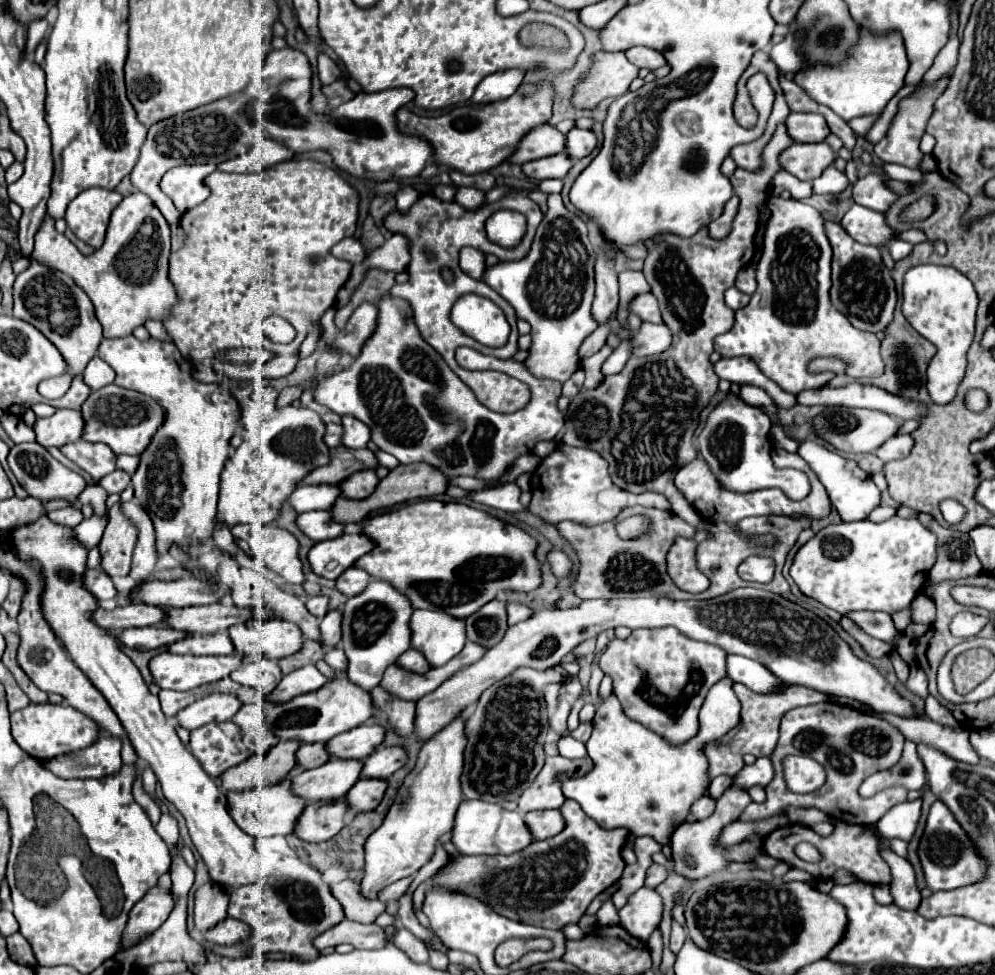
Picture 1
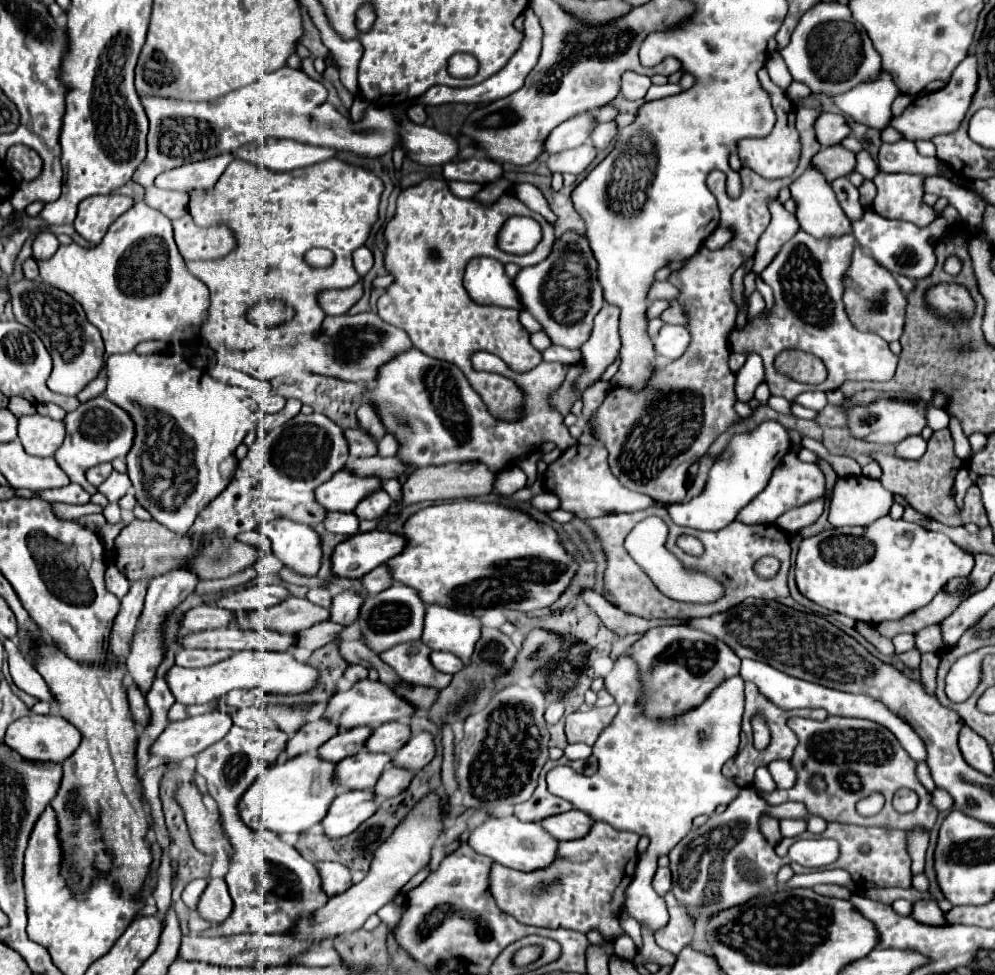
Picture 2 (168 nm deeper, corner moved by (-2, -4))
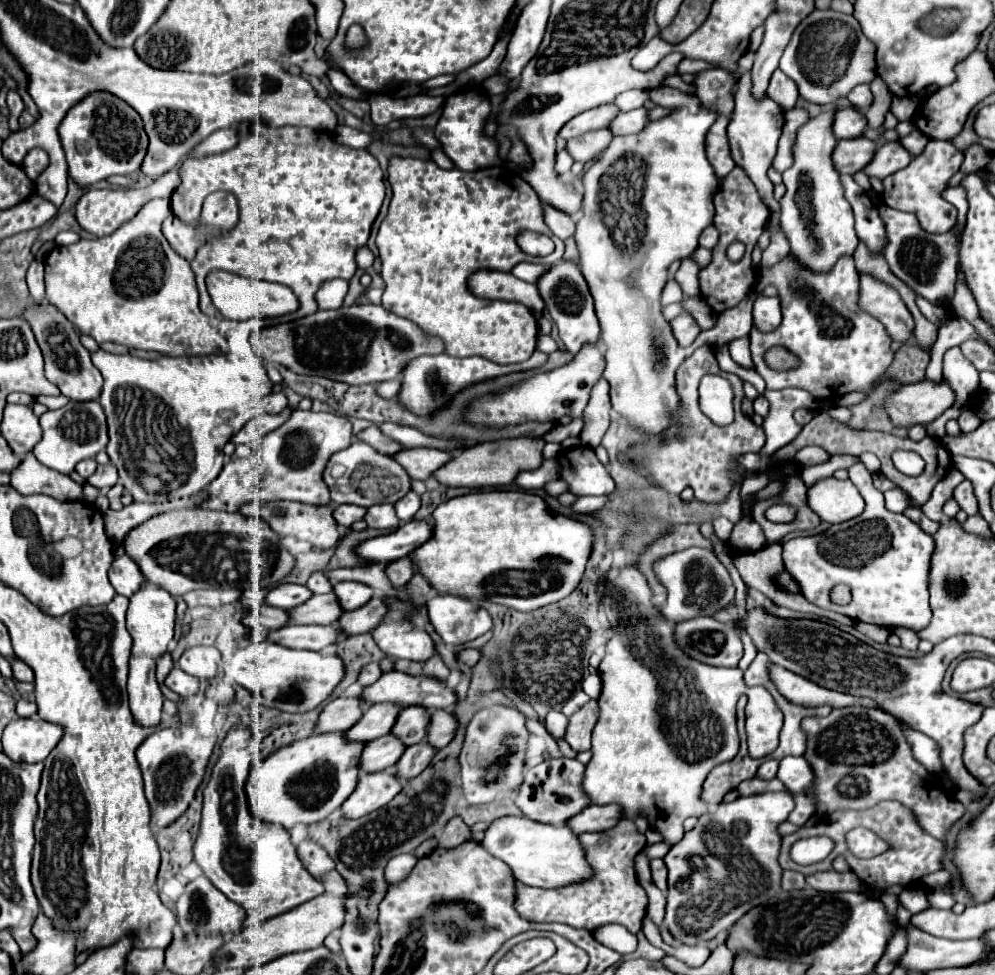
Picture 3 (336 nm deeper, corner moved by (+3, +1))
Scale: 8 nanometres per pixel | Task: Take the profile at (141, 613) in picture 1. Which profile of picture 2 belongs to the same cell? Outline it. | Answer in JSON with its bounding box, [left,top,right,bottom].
[183,604,235,632]

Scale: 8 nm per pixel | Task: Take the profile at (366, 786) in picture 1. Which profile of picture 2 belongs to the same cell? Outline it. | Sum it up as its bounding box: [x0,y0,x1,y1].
[375,766,415,798]

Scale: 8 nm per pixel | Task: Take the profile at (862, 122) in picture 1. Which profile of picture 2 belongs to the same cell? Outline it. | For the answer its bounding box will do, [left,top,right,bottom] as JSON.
[891,56,979,140]

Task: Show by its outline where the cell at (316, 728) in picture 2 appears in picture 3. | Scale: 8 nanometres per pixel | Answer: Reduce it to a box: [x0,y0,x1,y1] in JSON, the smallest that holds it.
[314,697,364,733]

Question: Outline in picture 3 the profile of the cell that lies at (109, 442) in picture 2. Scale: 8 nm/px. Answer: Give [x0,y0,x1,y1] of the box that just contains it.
[34,401,108,475]

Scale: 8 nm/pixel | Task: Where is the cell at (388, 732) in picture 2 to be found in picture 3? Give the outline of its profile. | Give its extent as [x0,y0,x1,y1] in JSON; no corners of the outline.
[392,707,428,745]

